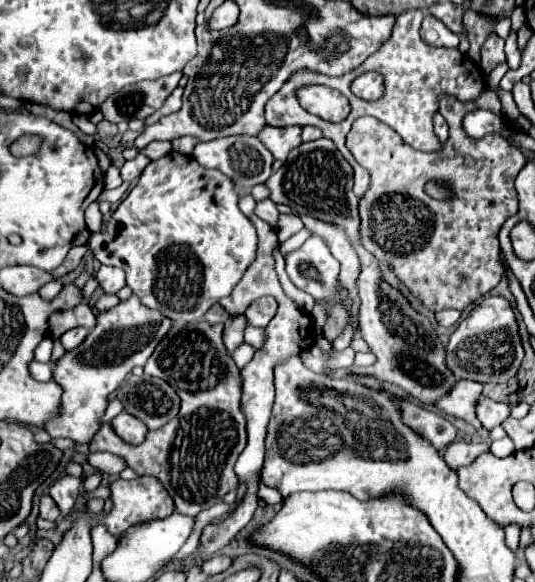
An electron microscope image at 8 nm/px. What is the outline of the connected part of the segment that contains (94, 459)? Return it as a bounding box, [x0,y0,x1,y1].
[88,451,126,475]

